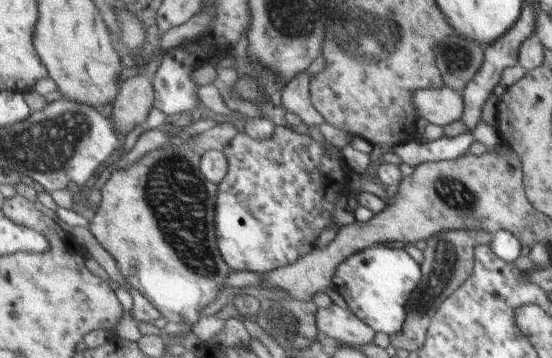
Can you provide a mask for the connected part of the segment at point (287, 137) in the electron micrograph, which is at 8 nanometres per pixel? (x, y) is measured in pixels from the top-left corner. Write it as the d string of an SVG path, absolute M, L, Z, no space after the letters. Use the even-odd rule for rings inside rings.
M274 125L273 134L268 139L253 140L245 133L238 131L237 134L223 147L221 151L226 158L226 173L219 181L217 204L215 205L215 234L218 238L218 250L221 257L226 260L227 266L233 271L249 271L263 275L273 269L282 268L285 265L293 265L299 257L310 253L313 248L313 240L319 236L319 232L327 226L331 226L331 210L333 204L341 192L341 186L345 186L345 170L339 164L339 158L327 152L327 148L332 148L325 141L315 141L307 135L303 129L290 128L289 126Z

